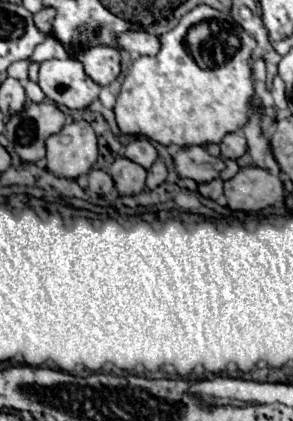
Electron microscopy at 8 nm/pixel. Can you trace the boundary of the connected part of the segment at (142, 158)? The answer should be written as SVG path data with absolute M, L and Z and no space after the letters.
M136 138L126 146L124 156L148 170L152 166L152 162L156 160L156 148L150 144L148 138Z

